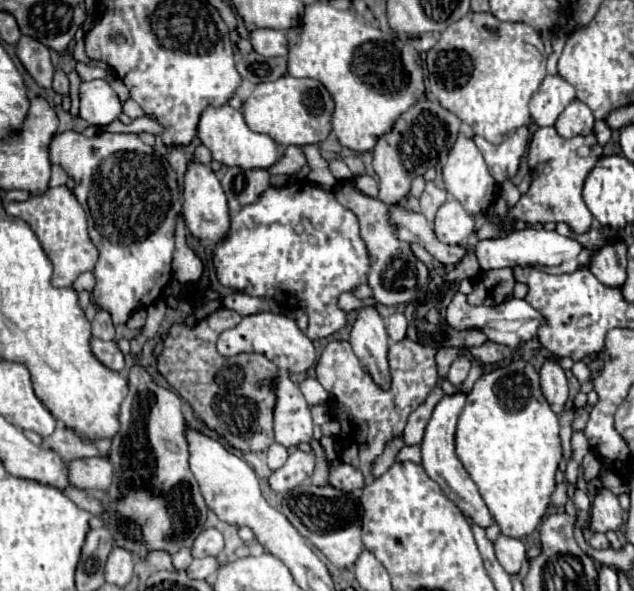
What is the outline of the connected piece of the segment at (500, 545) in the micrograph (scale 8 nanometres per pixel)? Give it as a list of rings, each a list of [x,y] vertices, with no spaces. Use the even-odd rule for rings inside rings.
[[[499,535],[493,543],[495,547],[495,555],[497,561],[503,565],[503,569],[507,573],[519,573],[521,563],[525,561],[527,553],[525,553],[525,545],[521,539],[515,537],[507,537],[507,535]]]

